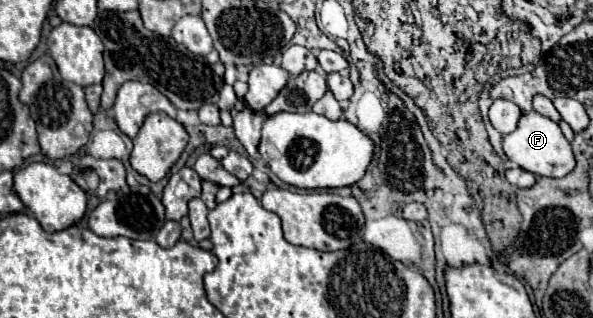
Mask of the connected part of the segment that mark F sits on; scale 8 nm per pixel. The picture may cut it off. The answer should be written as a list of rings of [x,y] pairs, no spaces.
[[[532,111],[524,113],[518,119],[516,131],[504,135],[502,139],[504,153],[510,161],[520,165],[524,171],[532,175],[542,175],[542,177],[564,177],[574,169],[574,155],[570,143],[564,139],[558,123],[550,121],[548,117]]]

